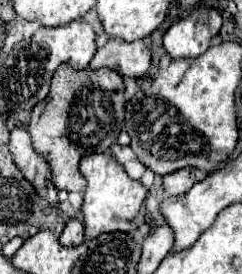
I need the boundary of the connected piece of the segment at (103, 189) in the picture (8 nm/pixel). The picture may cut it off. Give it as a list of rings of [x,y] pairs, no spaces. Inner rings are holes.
[[[110,154],[84,156],[84,160],[80,160],[80,174],[88,182],[82,204],[82,222],[86,228],[86,238],[94,238],[104,232],[132,232],[142,226],[142,222],[134,220],[144,206],[148,190],[138,180],[132,180]]]

